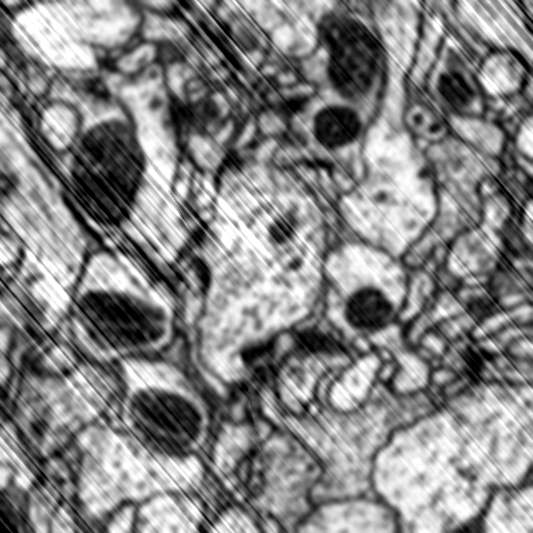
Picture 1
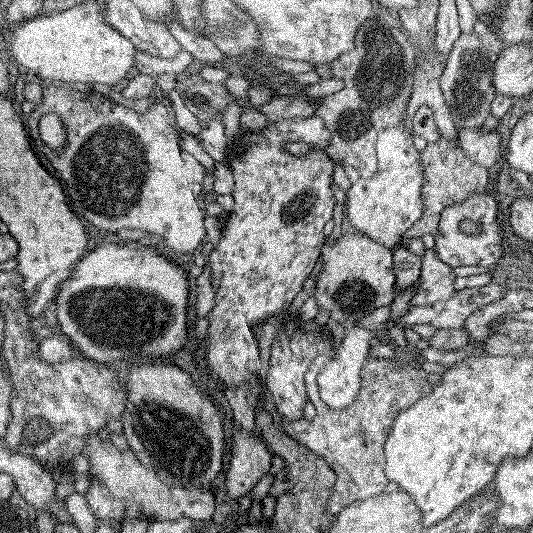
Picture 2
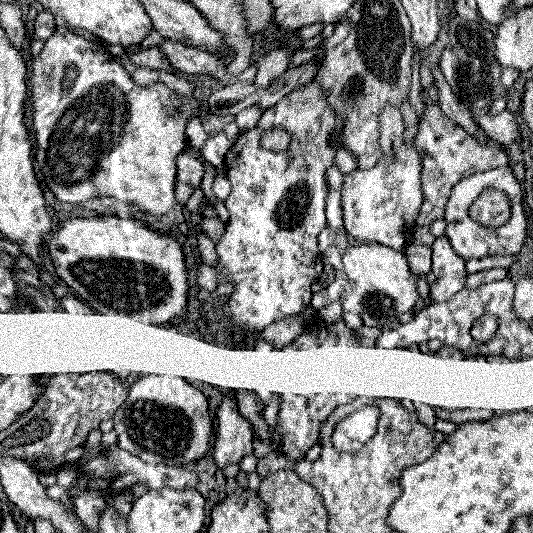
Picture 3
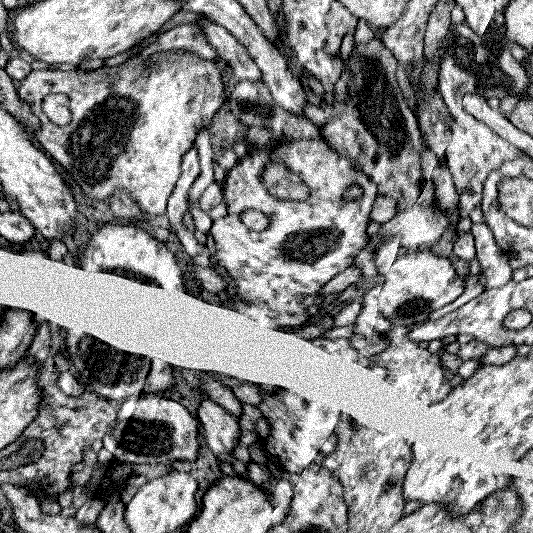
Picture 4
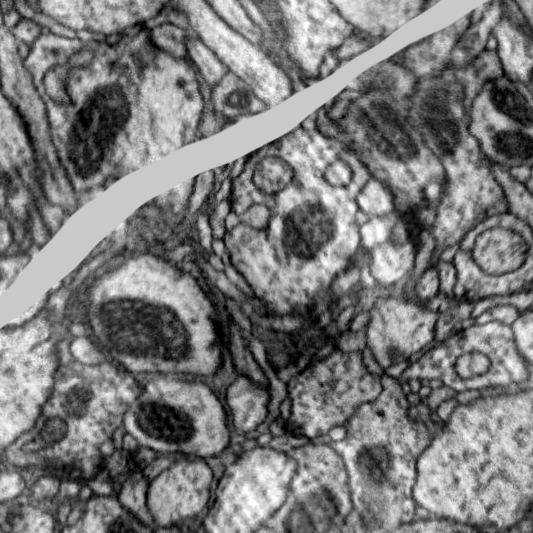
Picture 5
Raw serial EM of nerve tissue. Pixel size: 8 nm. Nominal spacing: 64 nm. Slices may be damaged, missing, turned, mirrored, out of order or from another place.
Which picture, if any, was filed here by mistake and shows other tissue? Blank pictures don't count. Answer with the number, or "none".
none

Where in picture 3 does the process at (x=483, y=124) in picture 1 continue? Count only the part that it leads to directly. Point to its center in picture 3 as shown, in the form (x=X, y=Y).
(x=504, y=129)

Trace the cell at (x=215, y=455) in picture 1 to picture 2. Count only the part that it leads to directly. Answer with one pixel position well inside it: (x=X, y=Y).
(x=251, y=459)

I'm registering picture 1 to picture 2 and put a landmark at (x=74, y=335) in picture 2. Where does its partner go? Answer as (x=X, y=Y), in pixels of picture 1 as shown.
(x=85, y=340)

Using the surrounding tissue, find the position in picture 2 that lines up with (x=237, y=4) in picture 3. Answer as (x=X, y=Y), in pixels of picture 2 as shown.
(x=212, y=1)

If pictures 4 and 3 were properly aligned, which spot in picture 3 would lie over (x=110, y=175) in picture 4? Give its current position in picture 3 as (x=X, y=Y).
(x=92, y=167)

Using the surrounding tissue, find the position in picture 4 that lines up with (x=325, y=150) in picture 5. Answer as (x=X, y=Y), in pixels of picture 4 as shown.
(x=344, y=166)

